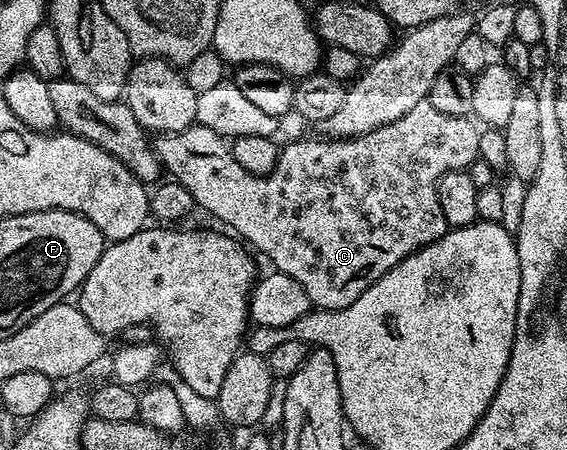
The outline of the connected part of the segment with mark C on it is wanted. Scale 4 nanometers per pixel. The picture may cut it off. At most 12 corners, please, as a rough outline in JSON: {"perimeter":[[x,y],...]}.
{"perimeter":[[429,99],[248,174],[200,123],[161,167],[315,309],[446,235],[478,159]]}

